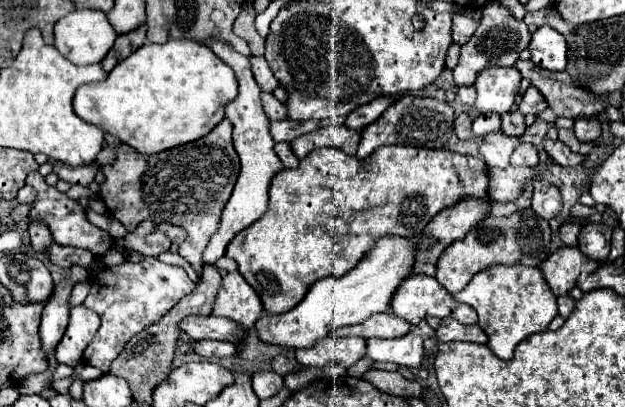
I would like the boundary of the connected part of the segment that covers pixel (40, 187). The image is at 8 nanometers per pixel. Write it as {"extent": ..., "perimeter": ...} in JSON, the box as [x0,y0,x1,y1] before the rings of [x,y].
{"extent":[27,171,115,257],"perimeter":[[[37,171],[31,173],[31,175],[27,175],[27,185],[35,187],[35,191],[37,191],[37,199],[35,199],[35,205],[33,205],[31,213],[29,213],[29,219],[43,219],[43,221],[49,225],[55,243],[87,249],[87,251],[91,251],[95,257],[105,255],[105,253],[113,247],[115,241],[111,241],[111,235],[109,235],[107,231],[103,231],[103,229],[91,225],[91,223],[87,221],[87,217],[85,217],[85,209],[83,209],[77,201],[69,199],[65,193],[61,193],[61,191],[57,191],[55,187],[47,185],[44,177],[41,177]]]}

